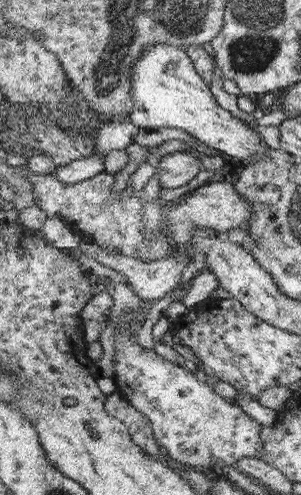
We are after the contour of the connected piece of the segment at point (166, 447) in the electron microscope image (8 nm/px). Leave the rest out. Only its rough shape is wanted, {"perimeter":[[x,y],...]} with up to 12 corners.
{"perimeter":[[114,334],[117,389],[191,468],[260,460],[261,425]]}

